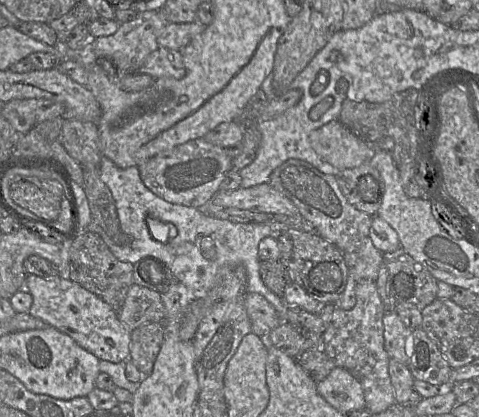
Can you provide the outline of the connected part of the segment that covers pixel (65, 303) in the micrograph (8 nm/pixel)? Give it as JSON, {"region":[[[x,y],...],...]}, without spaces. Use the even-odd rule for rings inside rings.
{"region":[[[26,275],[26,289],[33,298],[29,314],[69,335],[79,346],[99,360],[120,363],[129,359],[131,332],[118,318],[118,313],[95,294],[83,288],[67,276],[42,278]]]}

